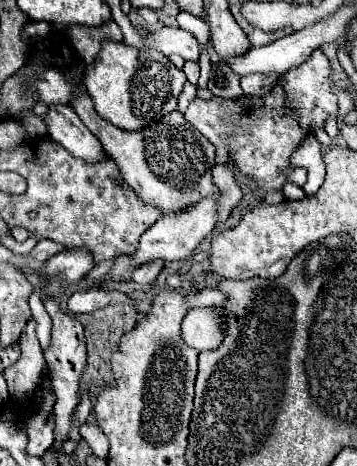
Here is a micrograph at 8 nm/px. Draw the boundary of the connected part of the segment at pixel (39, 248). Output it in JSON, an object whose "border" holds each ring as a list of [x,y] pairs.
{"border":[[[44,238],[44,240],[40,240],[40,242],[38,242],[38,244],[32,248],[30,256],[34,256],[34,258],[36,258],[36,260],[40,260],[40,262],[46,262],[48,258],[52,258],[52,256],[60,254],[62,250],[64,250],[64,244]]]}

